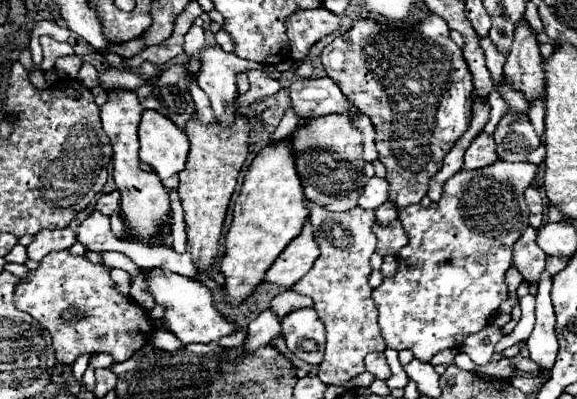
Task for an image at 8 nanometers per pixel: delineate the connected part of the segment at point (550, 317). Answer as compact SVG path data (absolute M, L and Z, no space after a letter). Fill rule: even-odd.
M544 270L540 276L540 288L538 288L538 296L536 296L536 324L534 324L530 338L526 340L530 358L542 370L552 368L552 364L556 360L556 352L558 352L558 340L554 334L556 318L554 318L554 308L550 302L550 286L552 286L552 278Z

